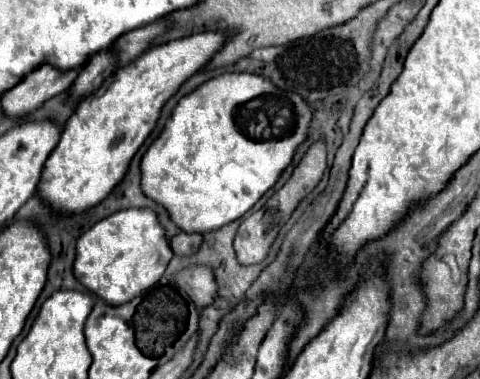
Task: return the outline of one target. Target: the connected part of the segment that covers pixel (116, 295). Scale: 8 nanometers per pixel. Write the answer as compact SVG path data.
M126 208L96 222L78 238L74 276L110 306L126 304L162 278L172 256L174 252L156 212L150 208Z

